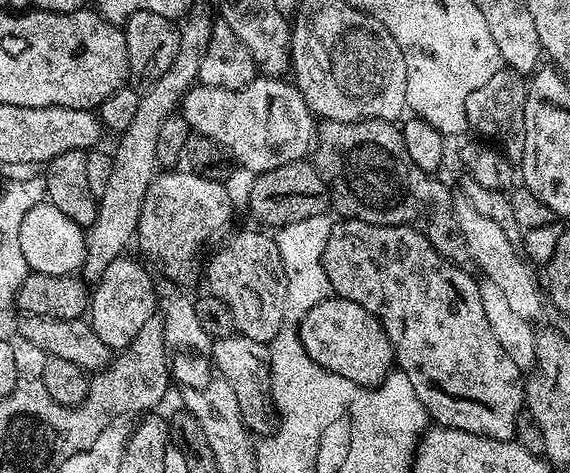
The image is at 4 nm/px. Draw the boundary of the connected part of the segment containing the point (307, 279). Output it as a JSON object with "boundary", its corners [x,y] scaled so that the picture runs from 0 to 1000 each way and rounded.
{"boundary":[[[568,450],[546,457],[539,465],[518,465],[491,480],[482,495],[489,541],[500,569],[500,636],[509,649],[523,647],[523,658],[528,660],[572,636],[584,622],[574,575],[567,567],[567,533],[574,524],[574,507],[586,471],[586,463],[577,459],[575,450]]]}

